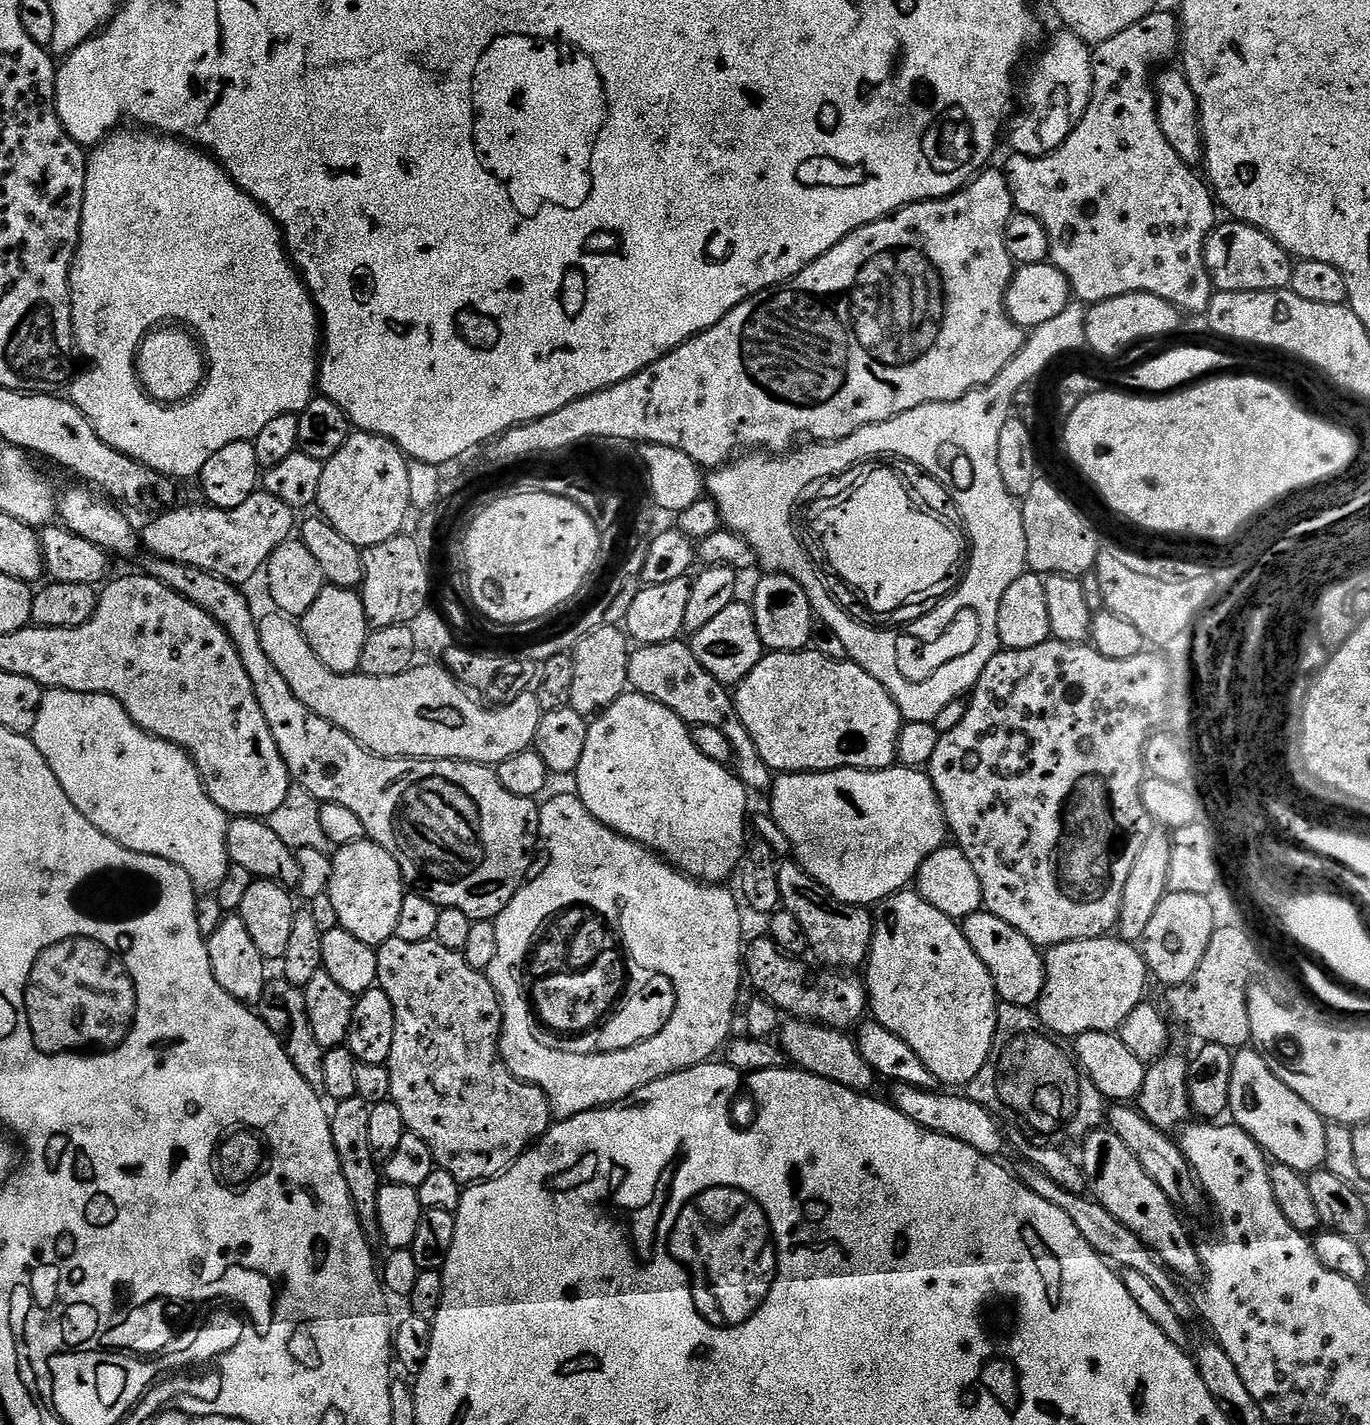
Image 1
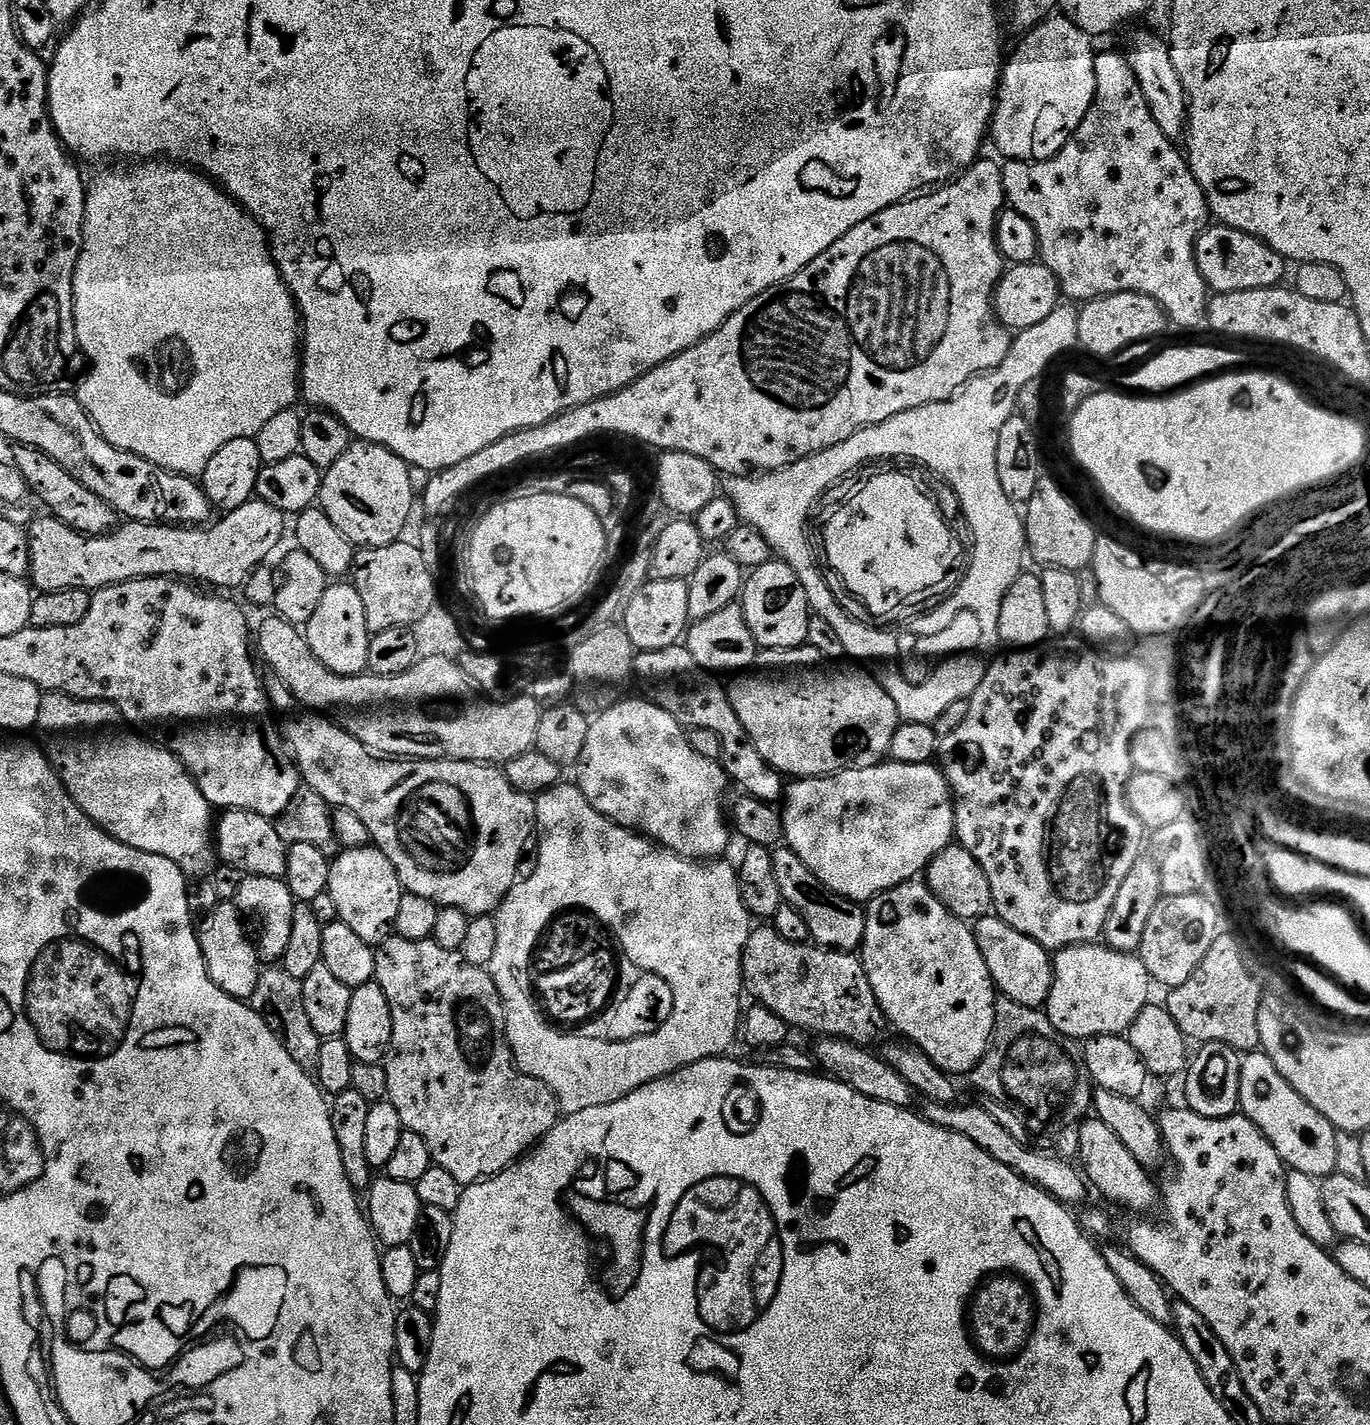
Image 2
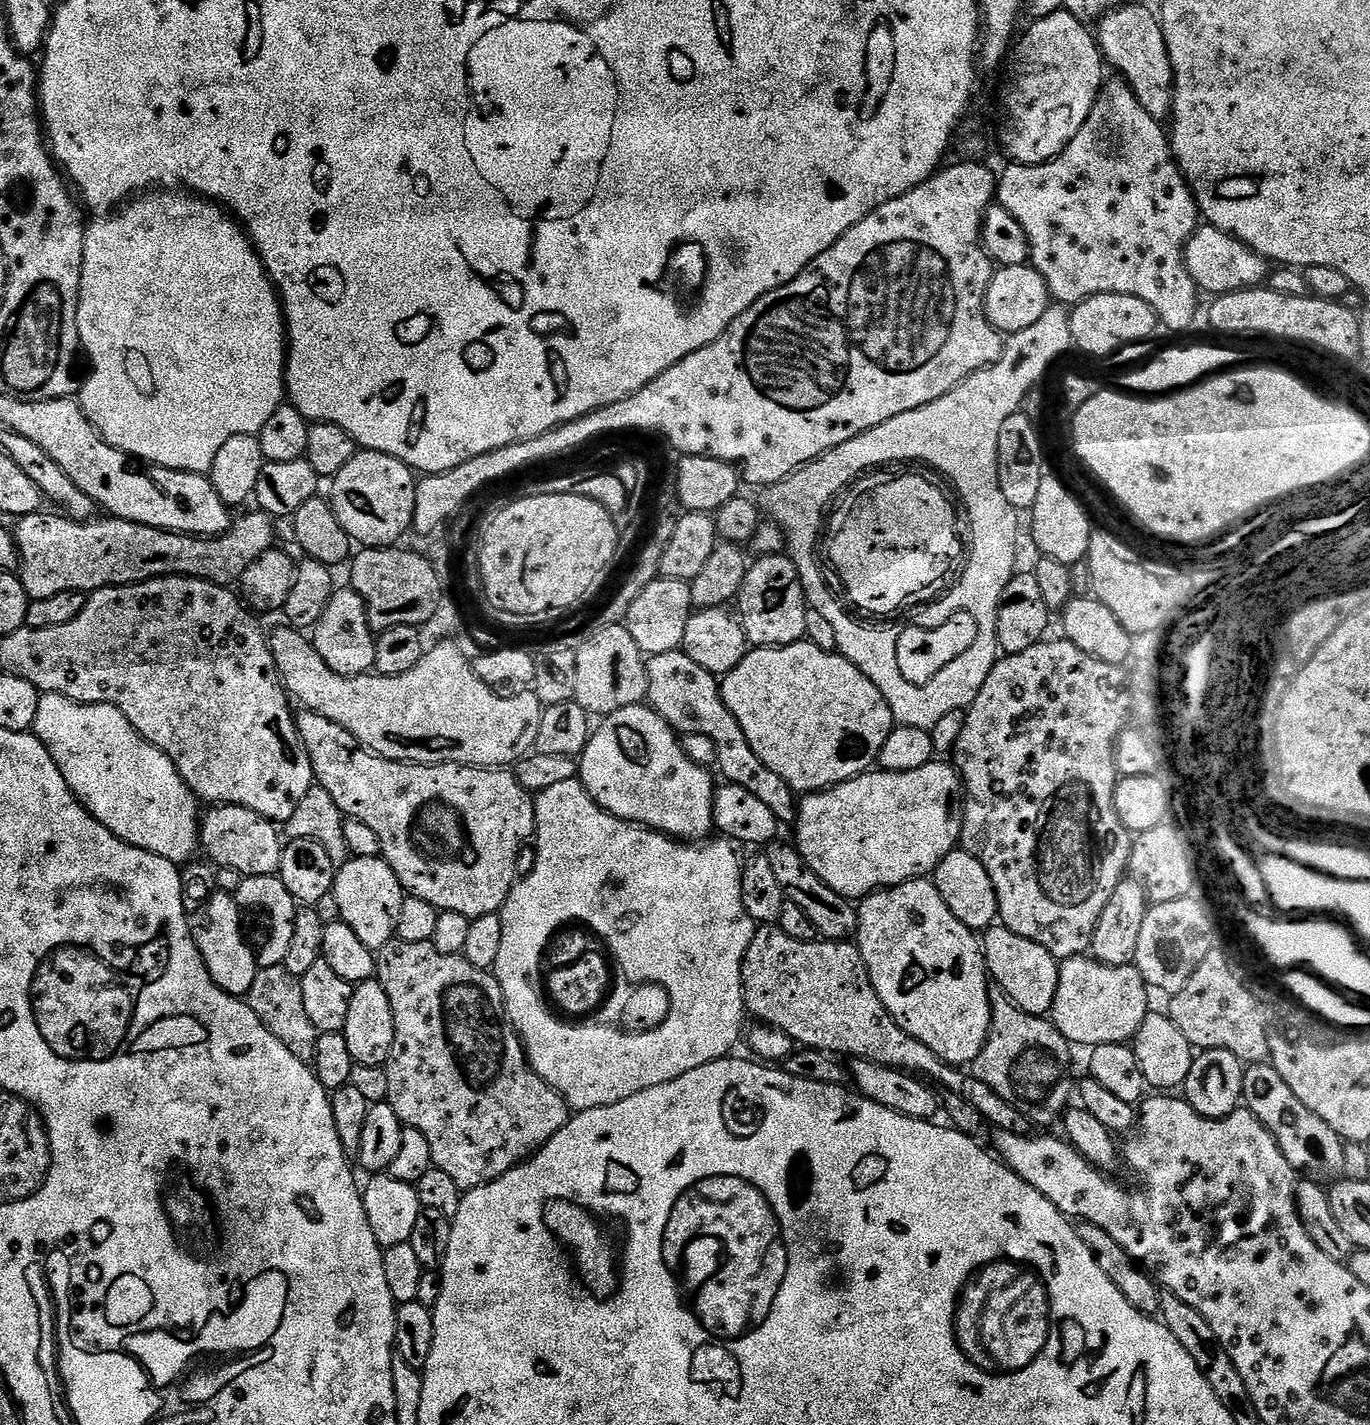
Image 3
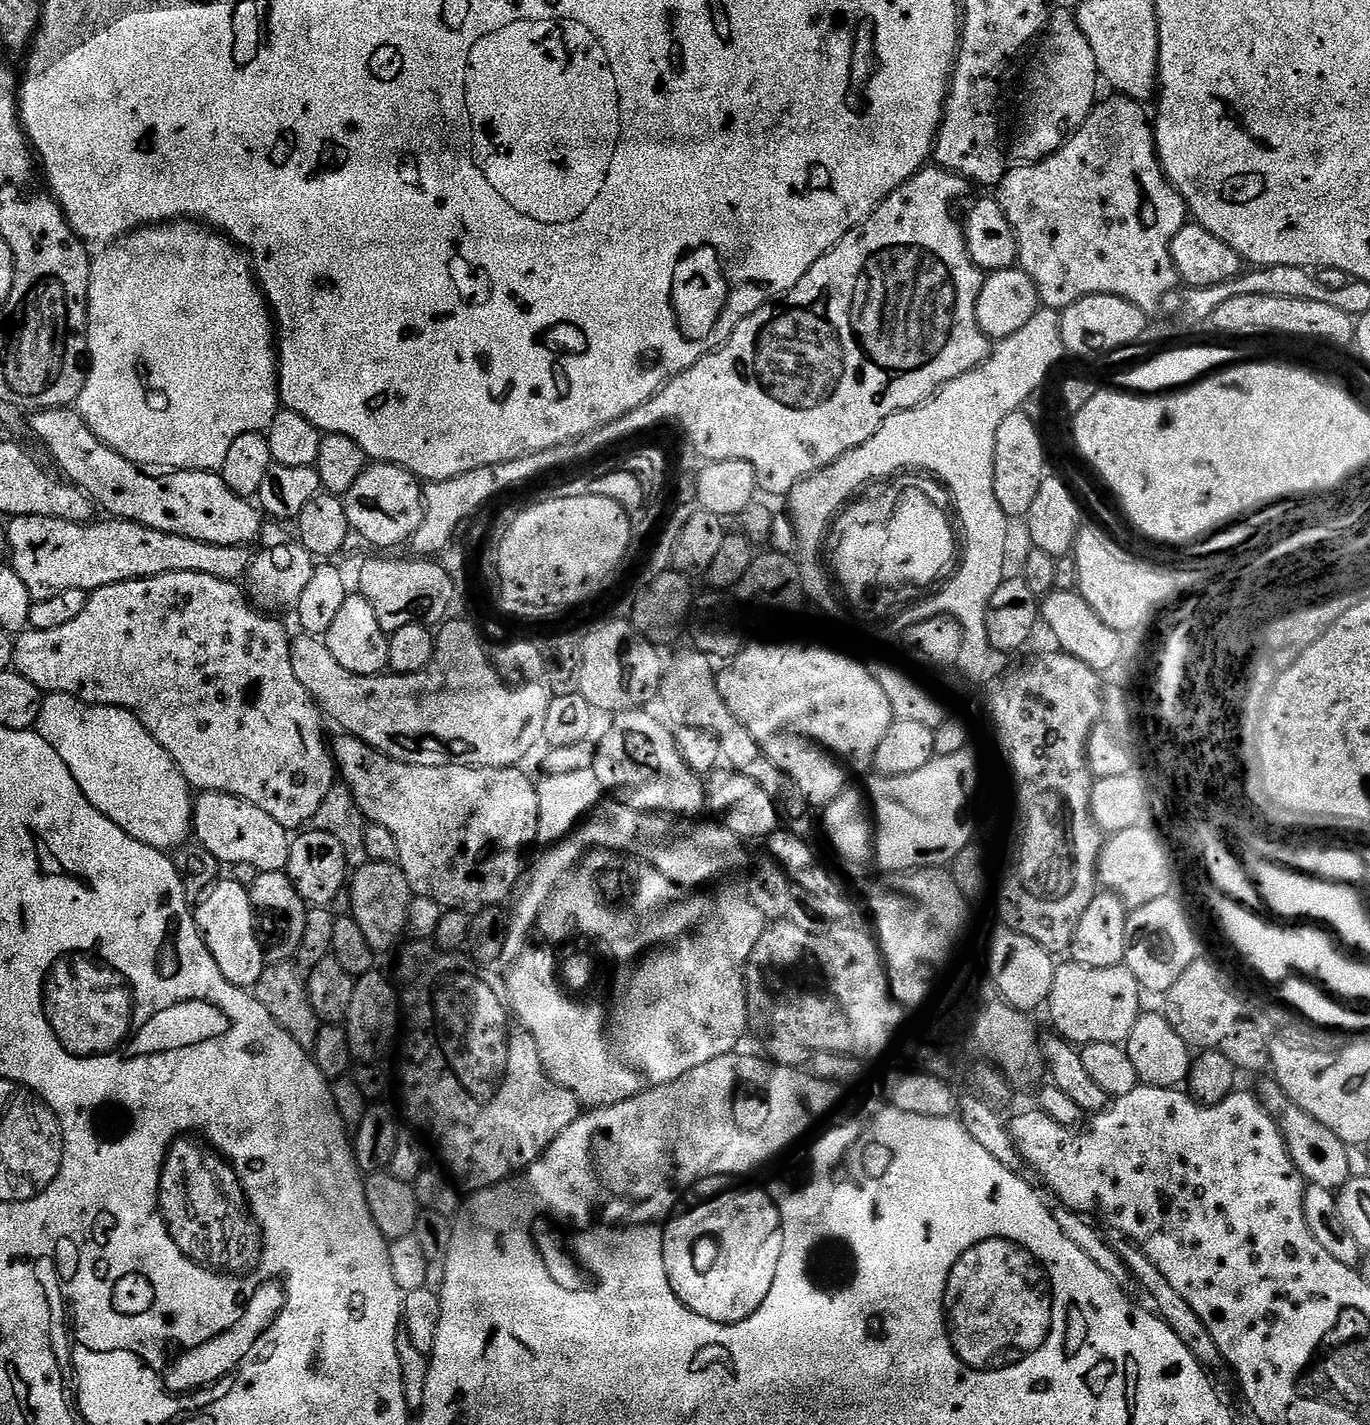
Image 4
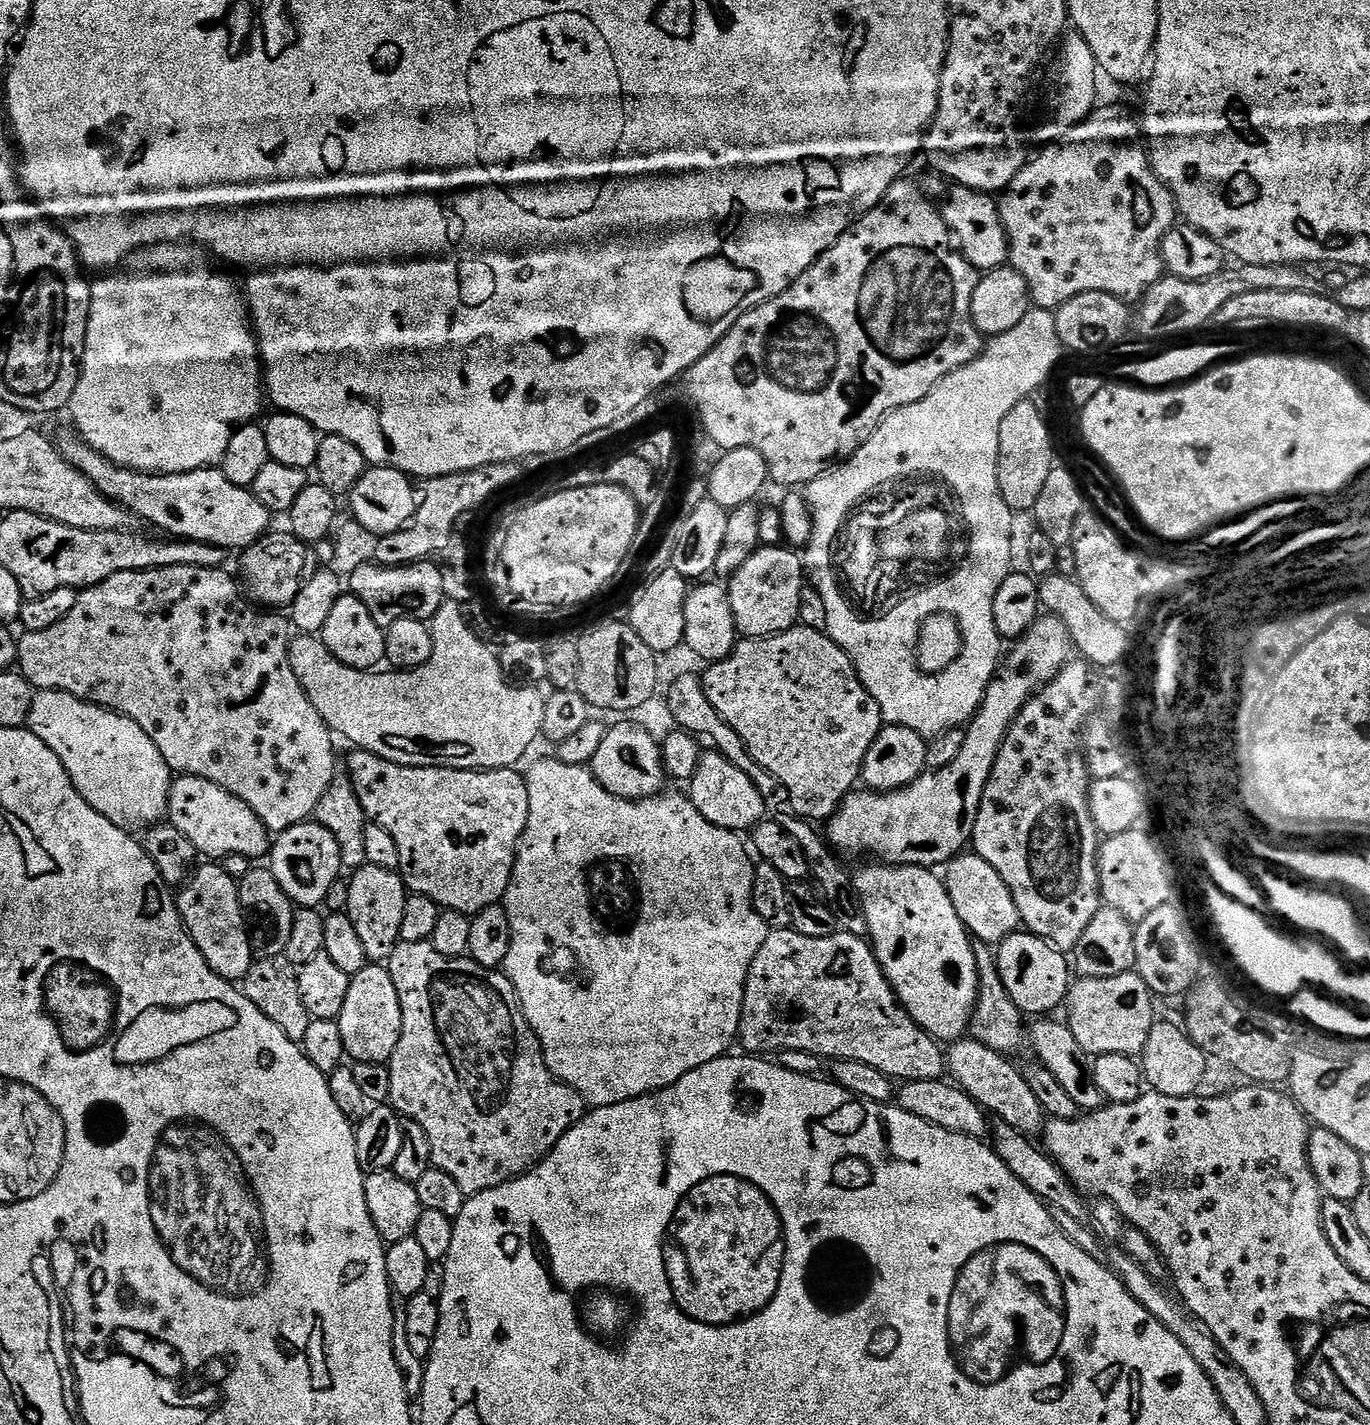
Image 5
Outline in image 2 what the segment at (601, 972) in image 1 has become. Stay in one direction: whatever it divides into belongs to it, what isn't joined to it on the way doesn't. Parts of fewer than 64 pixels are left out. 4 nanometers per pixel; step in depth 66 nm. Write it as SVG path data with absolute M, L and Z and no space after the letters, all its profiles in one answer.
M596 948L582 956L574 966L566 967L554 974L542 976L534 986L543 1011L548 1018L562 1026L578 1024L600 1011L612 996L618 978L616 960L609 949Z

